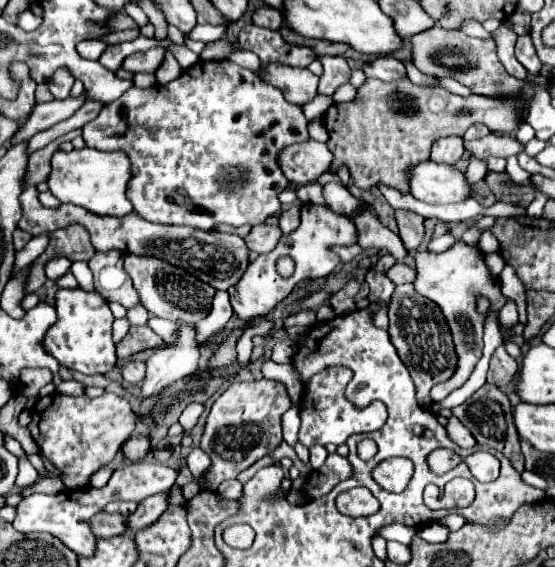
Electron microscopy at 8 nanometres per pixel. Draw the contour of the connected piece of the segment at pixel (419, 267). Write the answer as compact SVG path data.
M462 239L456 241L450 249L446 249L444 253L428 253L428 251L416 251L414 253L414 261L416 261L416 291L420 291L420 295L432 299L434 303L440 305L454 343L456 343L456 353L458 353L458 369L452 375L452 379L448 379L446 383L438 383L436 387L432 387L432 401L442 401L446 399L454 389L462 387L468 377L472 375L478 359L482 357L482 323L484 317L476 313L476 297L484 295L490 299L492 309L500 309L506 303L506 297L500 293L500 283L498 279L492 279L486 265L484 265L484 257L478 249L468 247Z

